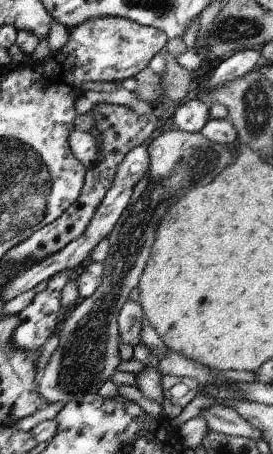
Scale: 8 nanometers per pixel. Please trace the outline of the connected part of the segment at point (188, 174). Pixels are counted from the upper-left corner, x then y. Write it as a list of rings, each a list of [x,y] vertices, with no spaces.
[[[167,131],[148,144],[147,153],[149,153],[149,169],[147,174],[133,187],[131,201],[113,230],[109,235],[109,255],[105,259],[106,275],[103,278],[102,285],[98,287],[94,295],[86,299],[80,299],[76,305],[69,311],[66,318],[61,322],[59,336],[59,347],[51,355],[49,363],[43,369],[43,377],[38,379],[37,393],[43,401],[48,404],[67,403],[73,399],[89,395],[89,393],[98,393],[101,385],[109,381],[116,373],[115,368],[120,363],[117,355],[117,341],[121,338],[121,330],[118,328],[118,316],[122,312],[122,307],[130,299],[131,291],[138,287],[142,275],[152,257],[154,243],[158,237],[159,226],[162,225],[162,219],[166,218],[171,207],[175,205],[181,196],[187,195],[189,191],[208,185],[217,176],[222,174],[233,161],[233,153],[225,145],[217,145],[206,139],[200,132],[187,133],[187,131]]]

